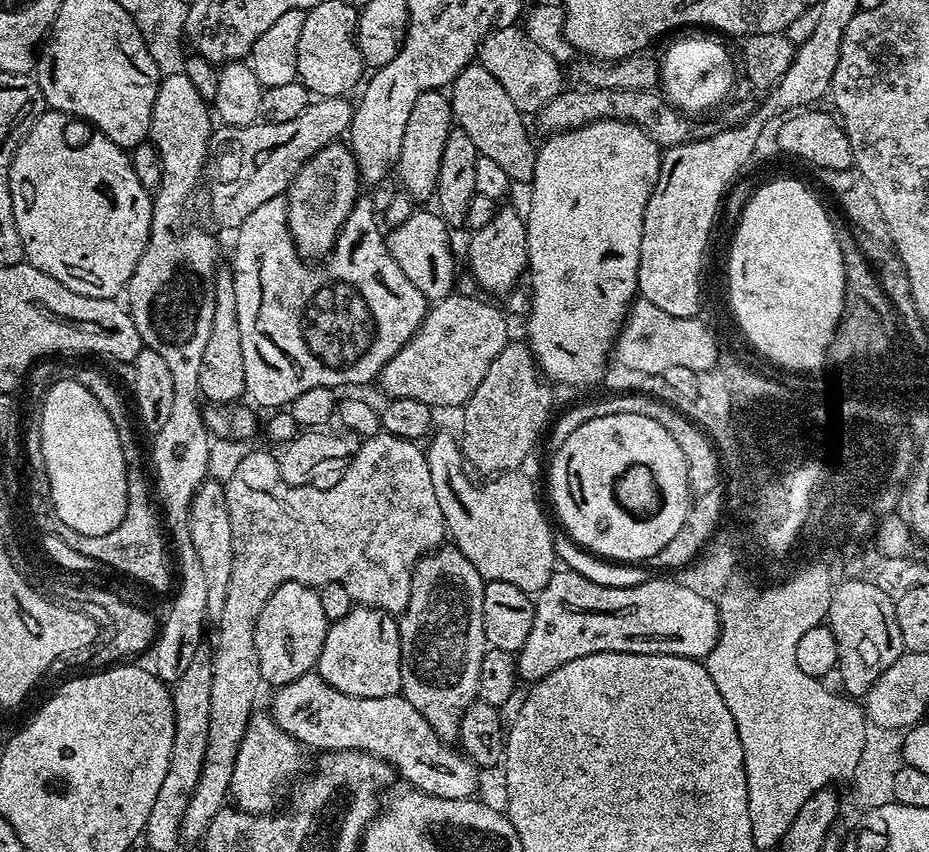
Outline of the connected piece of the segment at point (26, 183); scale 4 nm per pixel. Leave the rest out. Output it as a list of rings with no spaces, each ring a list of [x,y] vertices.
[[[44,110],[35,117],[31,128],[32,133],[21,144],[19,141],[15,145],[12,164],[8,168],[10,202],[14,210],[14,222],[18,226],[18,238],[22,238],[24,260],[33,264],[38,270],[42,270],[42,274],[50,274],[50,278],[58,278],[58,282],[62,282],[66,290],[74,290],[74,294],[86,294],[86,298],[107,300],[119,297],[119,292],[121,295],[125,291],[128,279],[134,274],[134,266],[138,266],[148,245],[148,235],[152,233],[152,196],[149,189],[144,188],[142,182],[138,182],[138,174],[134,174],[129,153],[114,142],[110,142],[110,138],[96,131],[87,120],[70,116],[66,112]]]

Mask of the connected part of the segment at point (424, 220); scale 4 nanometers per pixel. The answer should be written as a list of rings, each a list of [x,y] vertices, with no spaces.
[[[439,211],[416,212],[413,216],[408,216],[396,229],[387,233],[386,239],[388,249],[402,266],[402,274],[414,282],[418,290],[429,302],[445,300],[447,296],[453,295],[456,284],[456,256],[452,253],[452,236],[450,225],[442,219]]]

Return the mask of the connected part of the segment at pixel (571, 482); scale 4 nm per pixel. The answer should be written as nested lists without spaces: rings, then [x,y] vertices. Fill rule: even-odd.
[[[629,414],[628,416],[612,416],[610,418],[590,418],[583,426],[578,426],[562,446],[555,449],[552,460],[552,469],[548,472],[548,484],[552,487],[552,504],[556,507],[556,516],[561,520],[563,531],[567,532],[581,547],[588,549],[597,556],[610,560],[620,558],[651,558],[682,529],[687,520],[690,509],[693,507],[694,493],[688,484],[688,462],[682,452],[682,446],[668,433],[654,418],[646,418],[642,414]]]

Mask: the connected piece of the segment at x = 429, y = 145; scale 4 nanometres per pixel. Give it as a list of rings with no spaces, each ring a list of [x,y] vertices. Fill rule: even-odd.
[[[443,91],[424,92],[414,102],[410,119],[406,122],[406,134],[402,134],[402,150],[398,161],[399,183],[416,200],[433,195],[438,182],[438,170],[442,166],[442,149],[446,146],[448,133],[454,127],[452,104]],[[404,183],[404,184],[403,184]]]

